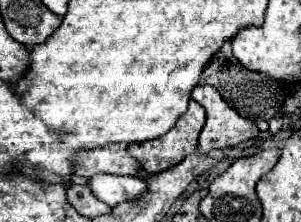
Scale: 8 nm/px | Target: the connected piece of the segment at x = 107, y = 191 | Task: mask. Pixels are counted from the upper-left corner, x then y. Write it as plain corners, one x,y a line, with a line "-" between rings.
96,174
90,178
90,188
98,200
106,202
108,206
118,206
142,196
148,190
148,184
136,176

